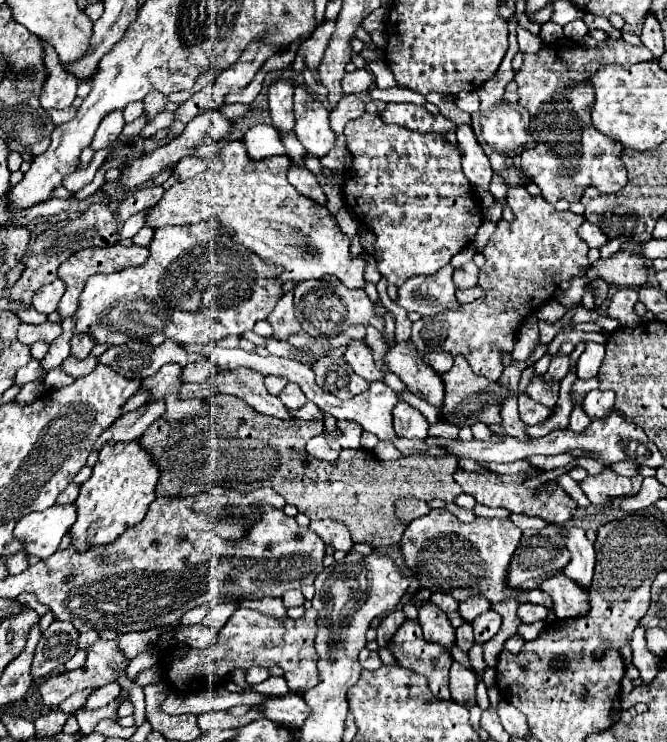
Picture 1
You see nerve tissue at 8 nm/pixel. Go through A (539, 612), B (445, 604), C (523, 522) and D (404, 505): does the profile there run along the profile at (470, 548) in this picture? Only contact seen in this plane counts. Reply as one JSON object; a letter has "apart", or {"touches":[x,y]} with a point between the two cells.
{"A":{"touches":[536,603]},"B":{"touches":[448,593]},"C":{"touches":[514,524]},"D":{"touches":[418,518]}}

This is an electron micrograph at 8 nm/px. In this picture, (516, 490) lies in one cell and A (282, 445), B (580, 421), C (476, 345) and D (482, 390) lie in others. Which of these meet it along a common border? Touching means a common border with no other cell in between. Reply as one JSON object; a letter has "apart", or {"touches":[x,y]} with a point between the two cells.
{"A":{"touches":[455,481]},"B":"apart","C":"apart","D":"apart"}

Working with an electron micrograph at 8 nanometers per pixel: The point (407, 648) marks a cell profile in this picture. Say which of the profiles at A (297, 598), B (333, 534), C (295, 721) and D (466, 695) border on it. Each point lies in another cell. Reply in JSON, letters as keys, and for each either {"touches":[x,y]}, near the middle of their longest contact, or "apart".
{"A":"apart","B":"apart","C":"apart","D":{"touches":[448,680]}}

